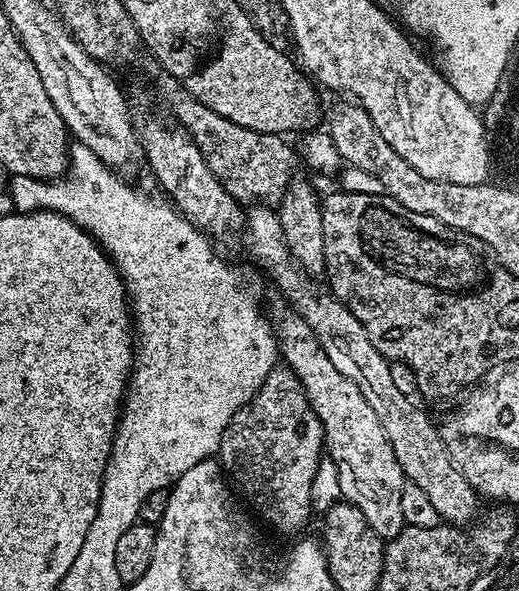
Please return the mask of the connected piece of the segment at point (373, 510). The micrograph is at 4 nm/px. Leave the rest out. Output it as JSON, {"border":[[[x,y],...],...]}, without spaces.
{"border":[[[294,320],[285,326],[285,331],[280,331],[280,341],[283,343],[283,358],[286,358],[288,369],[292,370],[301,382],[311,408],[317,414],[321,427],[325,430],[325,445],[327,458],[333,461],[337,469],[337,486],[342,490],[344,501],[357,507],[361,515],[365,517],[365,525],[373,534],[382,540],[397,538],[406,526],[403,520],[403,511],[399,505],[399,496],[403,496],[403,488],[406,484],[406,476],[396,460],[395,452],[384,434],[382,415],[372,411],[371,404],[365,398],[362,387],[356,381],[344,378],[337,371],[337,366],[325,355],[325,350],[320,346],[314,332],[300,321]]]}

